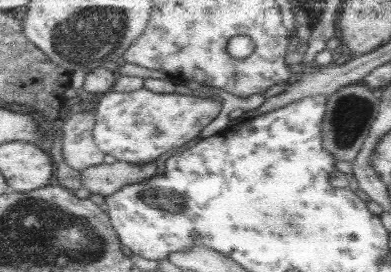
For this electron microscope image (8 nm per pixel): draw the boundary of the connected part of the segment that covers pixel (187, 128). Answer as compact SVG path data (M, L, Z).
M146 88L131 92L110 91L104 94L94 112L95 124L93 139L100 151L112 155L117 161L128 163L148 163L154 161L172 149L180 149L194 137L201 135L203 129L216 118L222 107L222 98L204 98L199 96L181 95L176 92L156 93Z

